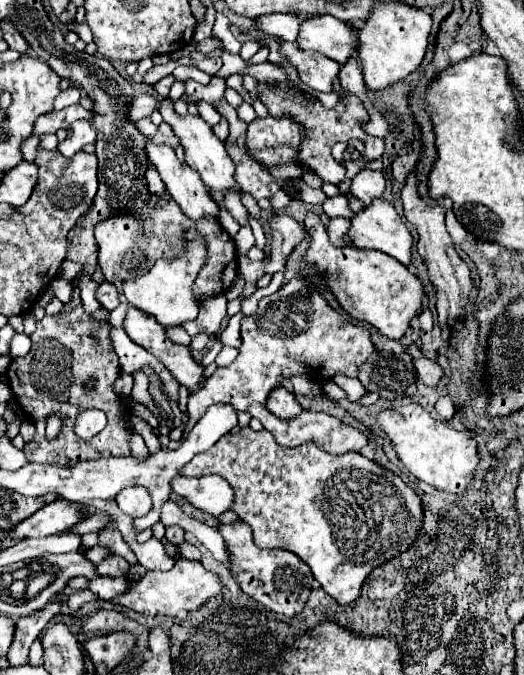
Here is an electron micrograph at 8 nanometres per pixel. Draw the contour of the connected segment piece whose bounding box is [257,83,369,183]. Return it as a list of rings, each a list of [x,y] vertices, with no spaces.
[[[281,83],[281,89],[259,91],[257,95],[259,95],[261,103],[267,107],[269,115],[289,117],[291,121],[295,121],[297,125],[301,125],[305,129],[305,135],[303,135],[301,145],[297,149],[297,161],[299,161],[299,165],[309,167],[323,181],[341,183],[343,177],[345,177],[345,169],[337,161],[333,161],[331,147],[335,143],[339,143],[339,141],[353,139],[353,135],[369,135],[369,133],[363,131],[363,123],[369,121],[369,113],[365,111],[361,99],[355,97],[355,95],[351,95],[351,93],[341,93],[337,105],[333,109],[325,109],[319,101],[307,99],[303,93],[291,89],[287,83]]]

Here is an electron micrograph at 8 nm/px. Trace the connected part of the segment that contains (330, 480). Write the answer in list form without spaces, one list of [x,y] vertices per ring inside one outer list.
[[[247,427],[235,435],[223,435],[215,447],[191,459],[191,463],[187,463],[181,473],[185,477],[223,477],[233,487],[231,511],[235,511],[239,519],[251,525],[255,545],[261,549],[279,547],[295,553],[303,563],[309,565],[321,589],[339,605],[353,603],[359,597],[367,573],[371,573],[383,561],[395,557],[395,553],[407,549],[405,545],[409,545],[409,539],[415,539],[421,529],[421,499],[415,495],[415,491],[395,473],[381,469],[373,459],[353,451],[331,455],[313,443],[281,447],[271,437],[271,433],[255,433]]]

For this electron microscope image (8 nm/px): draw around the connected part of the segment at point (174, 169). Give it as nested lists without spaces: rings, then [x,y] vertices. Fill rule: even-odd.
[[[147,141],[145,153],[163,179],[167,193],[179,203],[187,217],[199,221],[209,215],[219,215],[219,207],[209,197],[203,181],[199,181],[199,173],[195,173],[187,163],[181,163],[169,145],[155,145]]]

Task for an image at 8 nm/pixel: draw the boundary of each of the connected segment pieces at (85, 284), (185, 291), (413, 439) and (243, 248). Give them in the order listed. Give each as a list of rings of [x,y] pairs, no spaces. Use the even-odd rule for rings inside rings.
[[[83,275],[83,277],[79,277],[77,281],[79,281],[79,293],[81,293],[81,301],[83,301],[85,311],[91,315],[93,311],[101,309],[101,305],[95,301],[95,289],[97,289],[97,283],[95,283],[89,275]]]
[[[189,227],[184,233],[184,237],[186,238],[186,249],[183,255],[179,255],[175,259],[159,259],[147,275],[129,279],[121,287],[121,293],[133,307],[155,317],[155,321],[163,327],[193,321],[193,319],[197,319],[197,313],[199,313],[199,303],[193,297],[191,285],[195,283],[199,271],[205,265],[206,241],[195,227]]]
[[[415,403],[377,413],[377,425],[391,439],[399,463],[403,463],[419,481],[453,495],[461,495],[471,483],[471,473],[479,463],[479,455],[475,439],[467,433],[433,419],[421,405]]]
[[[249,223],[243,225],[243,227],[239,229],[239,233],[237,233],[233,239],[235,239],[235,245],[237,245],[237,253],[239,253],[239,257],[245,257],[247,251],[255,245],[255,237],[253,237],[253,231],[251,231]]]

